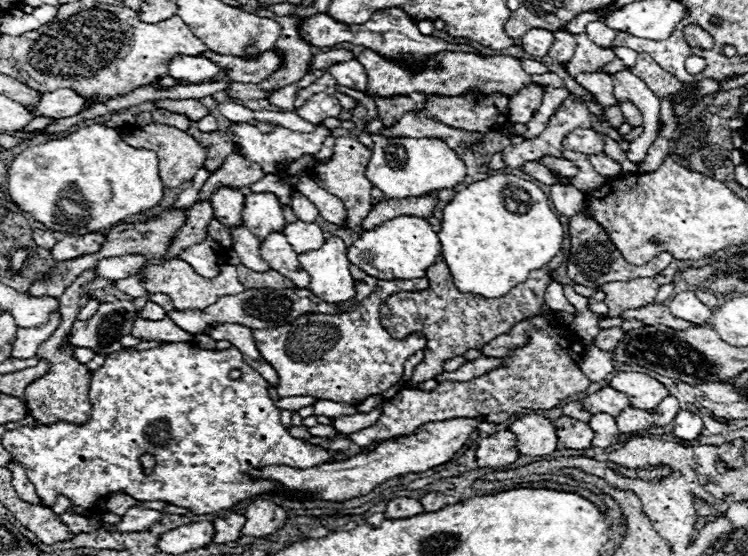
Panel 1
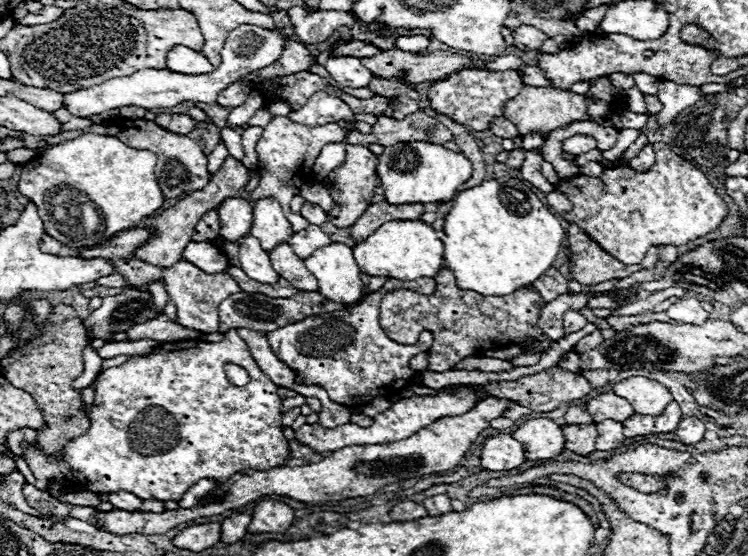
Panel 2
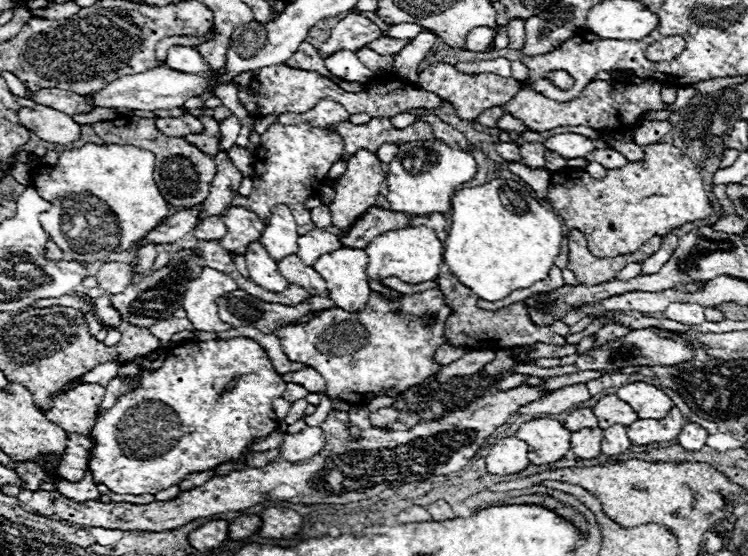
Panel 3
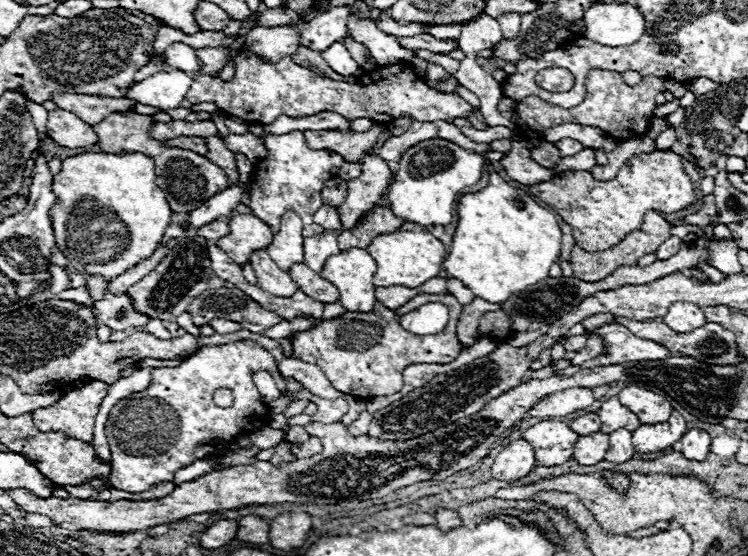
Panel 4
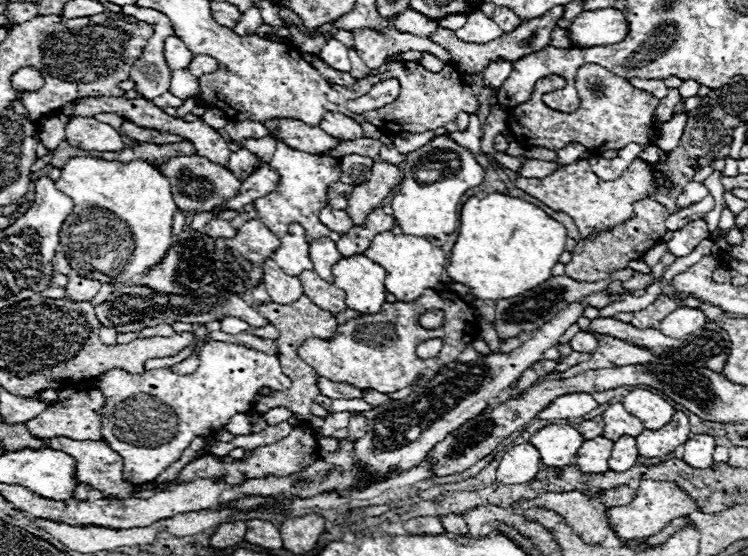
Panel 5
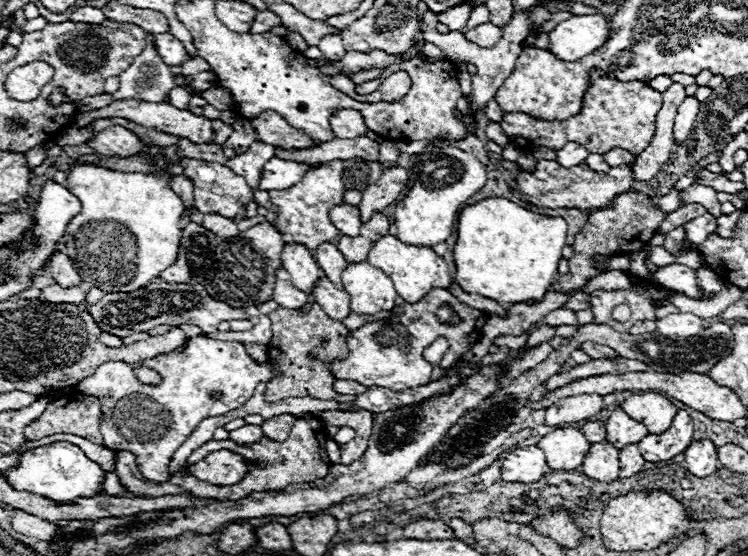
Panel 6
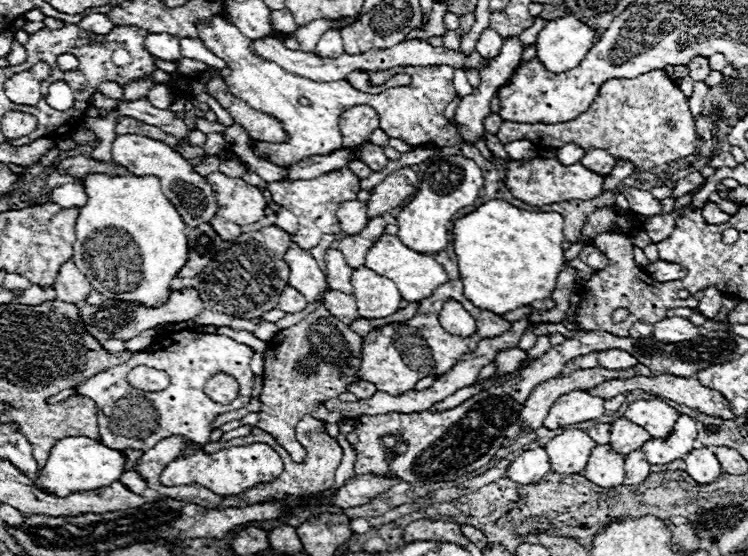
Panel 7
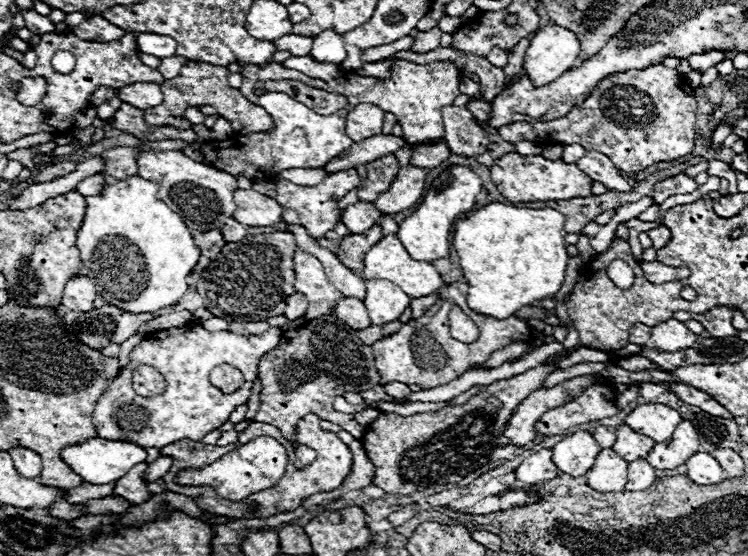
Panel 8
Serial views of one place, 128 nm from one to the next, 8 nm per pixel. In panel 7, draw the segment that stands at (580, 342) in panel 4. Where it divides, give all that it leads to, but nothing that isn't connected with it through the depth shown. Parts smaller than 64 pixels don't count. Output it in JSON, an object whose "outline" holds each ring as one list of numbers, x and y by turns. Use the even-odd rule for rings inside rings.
{"outline":[[610,348,610,350,598,352,598,364,602,368,608,368,608,370,622,370,622,368,632,368,638,362,628,352,618,350,618,348]]}

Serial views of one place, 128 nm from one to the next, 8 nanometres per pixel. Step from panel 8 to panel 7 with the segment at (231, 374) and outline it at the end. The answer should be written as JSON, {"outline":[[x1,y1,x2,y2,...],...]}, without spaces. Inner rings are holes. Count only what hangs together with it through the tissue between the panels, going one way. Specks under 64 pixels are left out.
{"outline":[[225,373,214,374,205,384,204,392,213,401,221,404,232,402,238,395,239,386,232,376]]}

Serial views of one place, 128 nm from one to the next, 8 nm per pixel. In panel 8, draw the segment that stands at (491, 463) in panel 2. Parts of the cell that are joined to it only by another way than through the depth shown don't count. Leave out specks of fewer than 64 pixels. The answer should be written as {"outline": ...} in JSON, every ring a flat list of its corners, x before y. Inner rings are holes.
{"outline":[[540,448,538,452,530,454,516,470,516,480,524,482,526,486,534,486,534,484,544,484,548,480,552,480,558,472,556,466,552,464,552,452,546,448]]}

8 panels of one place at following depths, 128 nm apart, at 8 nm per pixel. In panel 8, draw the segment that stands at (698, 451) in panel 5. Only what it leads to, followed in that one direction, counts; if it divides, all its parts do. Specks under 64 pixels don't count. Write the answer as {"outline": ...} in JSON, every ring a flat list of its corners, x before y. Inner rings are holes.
{"outline":[[696,452,686,460,686,476,700,484,700,486,708,486,708,484,718,484,720,480,726,478,724,470,720,468,720,464,714,460,712,454,708,452]]}

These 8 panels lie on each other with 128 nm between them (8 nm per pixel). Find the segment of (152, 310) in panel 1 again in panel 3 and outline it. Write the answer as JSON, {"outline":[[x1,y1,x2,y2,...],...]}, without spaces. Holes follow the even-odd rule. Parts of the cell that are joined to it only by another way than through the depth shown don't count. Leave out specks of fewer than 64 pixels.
{"outline":[[218,152,214,156,216,162,216,178,210,184,208,198,200,204,200,220,216,214,224,214,224,210,230,206,232,198,238,196,238,188,242,182,242,172,232,164,230,156,226,152]]}

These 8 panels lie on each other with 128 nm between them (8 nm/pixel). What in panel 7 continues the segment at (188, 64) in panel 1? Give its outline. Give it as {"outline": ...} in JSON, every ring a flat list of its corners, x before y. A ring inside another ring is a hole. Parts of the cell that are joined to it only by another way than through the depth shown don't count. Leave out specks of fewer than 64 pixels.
{"outline":[[148,34,144,48,148,48,148,52,158,60,176,62,180,58,180,42,170,34]]}

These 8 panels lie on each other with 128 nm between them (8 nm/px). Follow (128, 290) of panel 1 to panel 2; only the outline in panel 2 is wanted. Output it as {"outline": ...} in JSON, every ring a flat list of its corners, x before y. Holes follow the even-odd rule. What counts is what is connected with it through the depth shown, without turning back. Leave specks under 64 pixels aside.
{"outline":[[117,273,110,276,99,278,98,280,96,280,96,285,102,285,113,288,122,288,122,289,133,288,133,286,128,286,125,281,125,278]]}

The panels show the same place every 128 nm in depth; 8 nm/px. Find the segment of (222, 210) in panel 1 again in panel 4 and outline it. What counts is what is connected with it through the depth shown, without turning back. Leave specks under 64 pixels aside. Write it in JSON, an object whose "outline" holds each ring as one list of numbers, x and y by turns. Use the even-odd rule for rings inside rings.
{"outline":[[236,214,228,226,230,234,220,238,216,244,240,266,250,262,250,254,256,248,264,248,272,242,270,228,252,214]]}

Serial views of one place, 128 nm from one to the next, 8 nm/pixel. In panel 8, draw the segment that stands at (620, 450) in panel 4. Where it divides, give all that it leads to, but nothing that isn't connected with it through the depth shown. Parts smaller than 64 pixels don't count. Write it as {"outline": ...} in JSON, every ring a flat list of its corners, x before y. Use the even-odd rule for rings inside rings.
{"outline":[[638,458,634,462,628,462,628,484,626,490,646,490,656,480,656,470,644,460]]}

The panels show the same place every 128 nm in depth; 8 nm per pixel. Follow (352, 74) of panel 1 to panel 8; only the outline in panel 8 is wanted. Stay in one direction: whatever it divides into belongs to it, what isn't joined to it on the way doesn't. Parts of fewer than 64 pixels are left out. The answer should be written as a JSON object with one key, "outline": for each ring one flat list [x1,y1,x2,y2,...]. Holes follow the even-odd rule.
{"outline":[[332,30,320,32,314,38,310,56,314,60,322,60,322,62,330,62,330,64,342,64,342,60,346,58,346,48,344,48,342,36,332,32]]}

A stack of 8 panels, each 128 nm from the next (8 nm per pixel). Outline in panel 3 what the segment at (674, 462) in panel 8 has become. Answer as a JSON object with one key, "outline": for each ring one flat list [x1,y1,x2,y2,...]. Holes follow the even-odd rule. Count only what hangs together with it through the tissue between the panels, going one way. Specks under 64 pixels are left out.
{"outline":[[674,406,666,418,662,420,634,420,626,426,626,434,632,444,654,444,654,442,670,442,680,434,680,428,686,424,682,412]]}

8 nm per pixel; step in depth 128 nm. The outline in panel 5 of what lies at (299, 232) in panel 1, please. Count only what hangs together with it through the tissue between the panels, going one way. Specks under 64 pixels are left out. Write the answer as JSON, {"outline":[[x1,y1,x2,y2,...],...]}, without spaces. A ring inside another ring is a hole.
{"outline":[[320,238,309,244,309,257,314,264,314,270,322,280,332,282,332,266,336,260,342,258,342,254,336,248,336,242,330,238]]}

